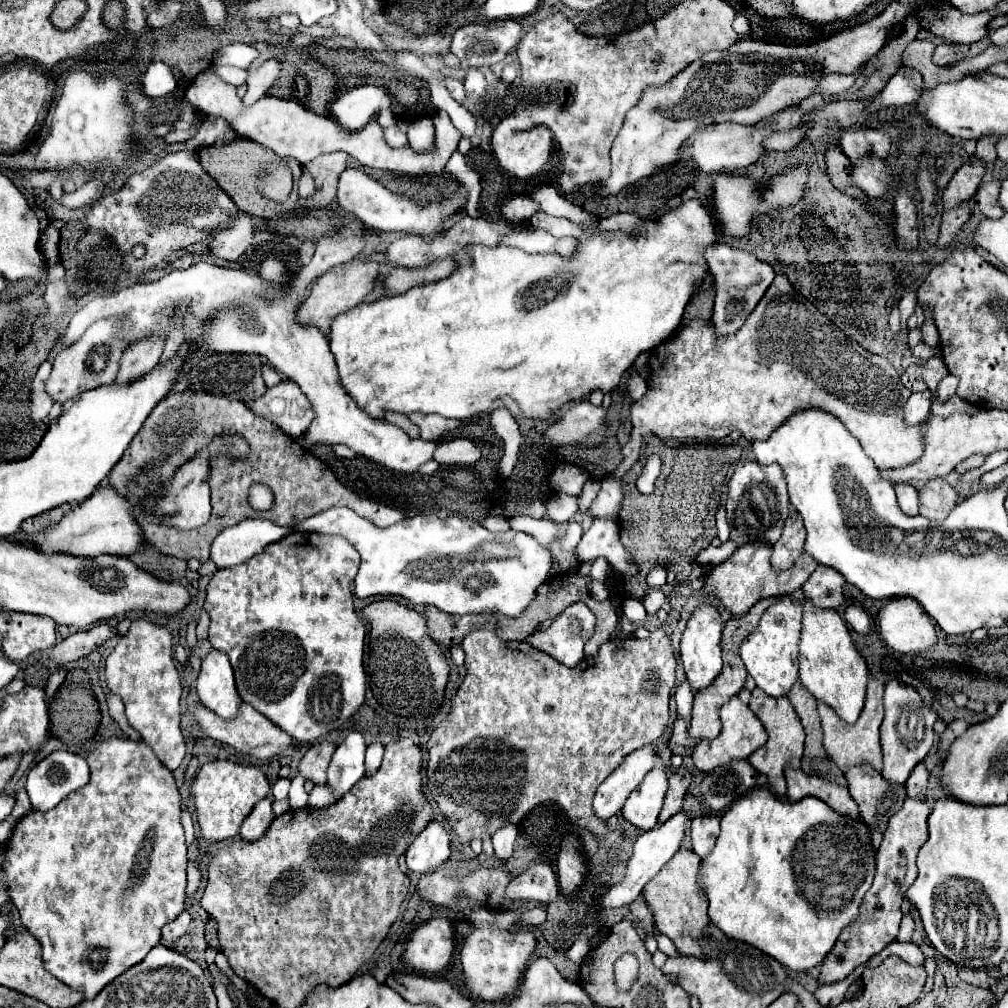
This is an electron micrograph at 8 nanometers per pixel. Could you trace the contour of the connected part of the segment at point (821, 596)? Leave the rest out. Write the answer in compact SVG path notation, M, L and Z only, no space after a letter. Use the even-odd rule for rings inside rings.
M817 566L809 580L803 584L805 596L819 608L837 608L843 602L843 588L845 578L829 566Z

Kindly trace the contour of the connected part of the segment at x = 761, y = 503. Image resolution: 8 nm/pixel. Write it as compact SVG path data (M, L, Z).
M739 460L729 480L727 496L727 522L731 526L731 540L747 544L751 540L765 540L775 544L781 536L783 522L789 516L789 494L785 488L785 476L779 464L761 466L759 462Z

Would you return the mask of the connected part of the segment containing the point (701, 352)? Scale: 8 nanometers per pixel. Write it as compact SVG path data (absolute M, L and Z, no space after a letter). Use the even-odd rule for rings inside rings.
M775 276L757 308L735 334L717 336L711 322L693 318L689 324L679 328L673 338L667 340L665 360L663 342L653 350L653 356L649 358L647 392L631 408L633 434L621 450L623 462L613 476L623 476L637 462L641 442L645 440L641 436L645 434L655 434L661 440L705 440L723 438L733 430L741 430L749 442L755 442L769 438L769 434L777 430L777 426L781 426L789 414L797 414L797 410L807 410L809 406L817 406L819 410L839 418L861 442L861 448L873 460L873 464L879 466L879 470L907 466L923 454L923 428L911 428L903 422L903 406L909 398L909 390L901 384L901 374L909 366L909 360L909 346L901 352L901 358L895 358L893 362L867 352L855 340L847 338L835 324L831 324L827 316L823 316L807 298L791 288L785 276Z

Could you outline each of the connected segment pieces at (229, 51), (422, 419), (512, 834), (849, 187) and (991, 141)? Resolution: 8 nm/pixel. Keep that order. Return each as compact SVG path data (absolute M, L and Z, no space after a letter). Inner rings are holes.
M227 44L213 56L213 64L229 64L239 68L249 68L253 60L257 60L257 50L247 44Z
M409 414L409 420L421 428L421 438L431 442L435 442L443 432L449 432L461 426L461 420L441 418L437 414Z
M509 824L509 826L503 826L501 830L497 830L497 834L493 834L493 838L491 838L493 848L495 848L495 856L501 860L507 860L513 854L515 838L517 838L515 824Z
M829 146L825 150L825 164L827 164L827 176L831 180L831 184L845 192L851 198L857 198L861 202L867 202L867 196L863 194L863 190L859 190L857 186L851 184L851 176L849 176L849 158L837 148L837 146Z
M985 136L985 138L979 138L979 140L977 140L975 156L981 158L981 160L985 160L985 162L993 162L993 160L997 160L997 152L995 152L997 142L999 142L997 136Z

